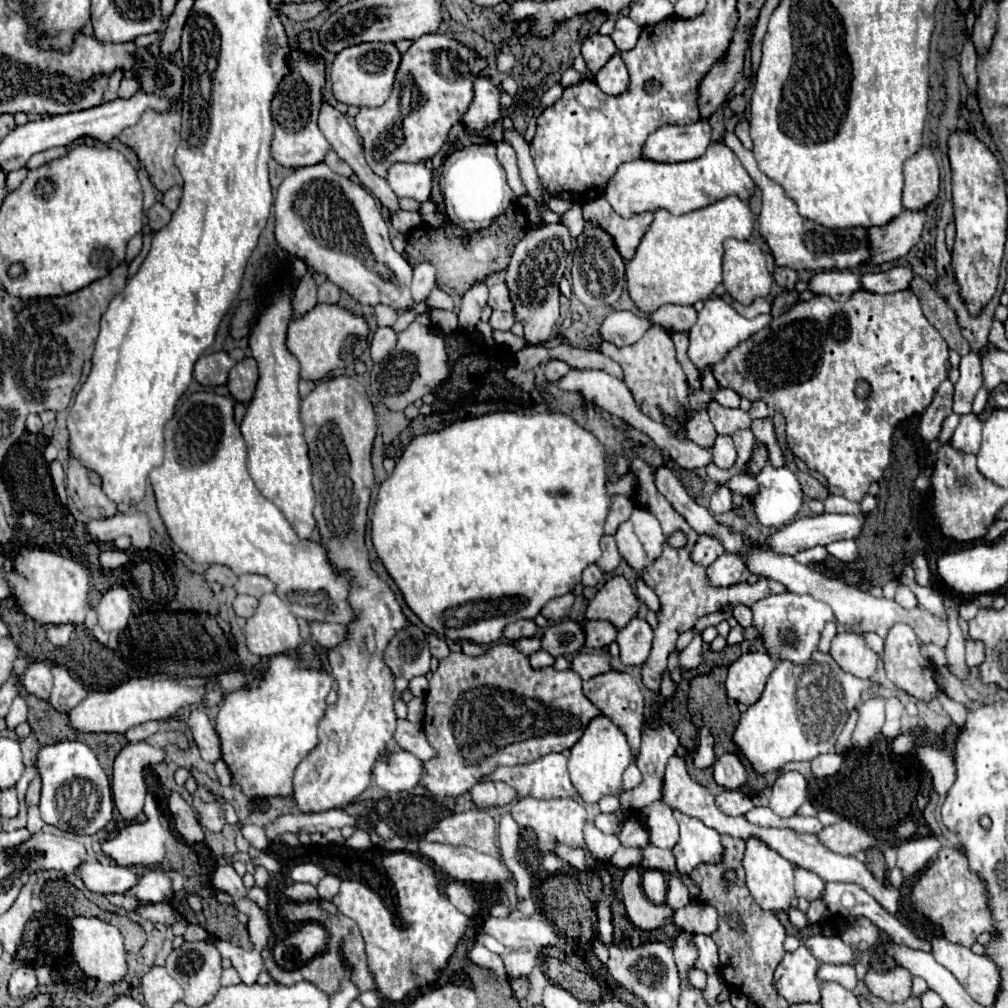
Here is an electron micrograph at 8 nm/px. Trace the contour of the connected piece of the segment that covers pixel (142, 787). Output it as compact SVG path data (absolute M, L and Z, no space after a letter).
M146 741L128 743L122 747L114 761L114 777L112 777L112 797L126 821L134 821L142 809L146 799L146 781L144 769L160 763L164 759L164 749L156 749Z

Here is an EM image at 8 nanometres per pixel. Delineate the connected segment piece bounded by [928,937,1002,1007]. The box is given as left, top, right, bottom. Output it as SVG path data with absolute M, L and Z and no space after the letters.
M928 937L932 941L934 959L944 965L974 1001L994 1007L1002 985L1000 967L988 957L972 953L972 949L944 941L944 937Z

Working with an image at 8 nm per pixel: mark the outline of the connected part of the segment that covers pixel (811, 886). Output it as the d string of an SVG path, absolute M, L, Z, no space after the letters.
M796 867L794 877L796 877L796 895L798 897L806 897L808 901L812 901L824 891L824 881L818 875L814 875L812 871Z

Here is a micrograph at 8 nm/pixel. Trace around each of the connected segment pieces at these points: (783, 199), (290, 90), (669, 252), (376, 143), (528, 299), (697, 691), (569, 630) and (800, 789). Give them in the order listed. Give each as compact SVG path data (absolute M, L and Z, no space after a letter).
M726 133L724 141L738 155L738 159L742 161L748 175L762 189L762 211L760 211L760 219L758 219L760 235L766 241L766 245L768 245L768 249L774 257L774 263L778 267L790 267L794 271L802 271L802 269L808 269L808 271L856 269L858 265L862 265L866 261L866 257L868 257L868 237L866 237L864 229L850 229L850 231L828 229L828 227L816 225L816 223L800 217L794 199L790 199L778 183L768 179L758 169L758 163L754 159L752 151L744 149L734 133Z
M292 47L286 55L288 73L278 85L278 91L272 99L272 121L274 121L274 139L272 139L272 157L282 167L308 167L324 161L330 143L318 127L318 115L324 101L326 69L324 57L318 53L304 53L300 47Z
M726 197L720 199L708 207L702 207L698 211L686 213L686 215L672 215L666 209L658 209L654 213L654 221L644 235L644 239L638 245L638 251L634 259L628 263L626 279L628 279L628 291L632 301L638 305L644 313L654 313L666 303L676 305L694 305L696 301L708 299L714 289L722 283L722 255L724 255L724 241L734 237L738 241L746 241L752 237L754 231L754 213L750 203L738 199L738 197Z
M430 33L414 41L402 55L390 99L380 107L362 107L356 115L356 129L362 137L366 163L386 179L394 163L422 163L432 159L448 141L454 123L460 123L474 99L474 81L488 67L486 57L456 39Z
M564 223L542 225L536 231L528 231L524 239L514 247L510 265L506 267L506 285L510 289L512 303L516 305L516 317L524 323L524 337L530 345L548 341L556 319L560 315L560 279L566 271L566 259L572 253L572 235Z
M716 667L716 669L712 669L710 675L694 677L690 683L690 693L688 693L688 711L692 715L692 721L698 727L704 727L704 715L706 715L706 727L710 729L710 733L716 739L716 753L718 755L726 753L726 751L738 751L736 743L732 741L732 735L738 727L740 711L736 707L736 701L732 701L724 691L724 675L726 675L726 667Z
M564 619L558 625L552 625L546 629L542 637L542 649L548 651L554 657L570 657L578 651L582 651L586 643L586 631L582 621Z
M798 771L782 773L770 797L770 809L782 817L790 817L806 801L806 779Z

